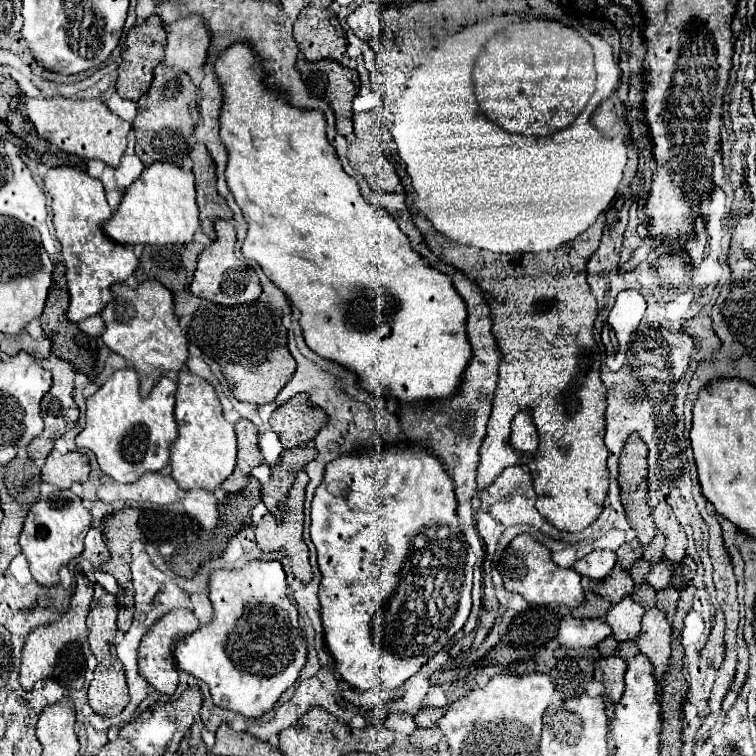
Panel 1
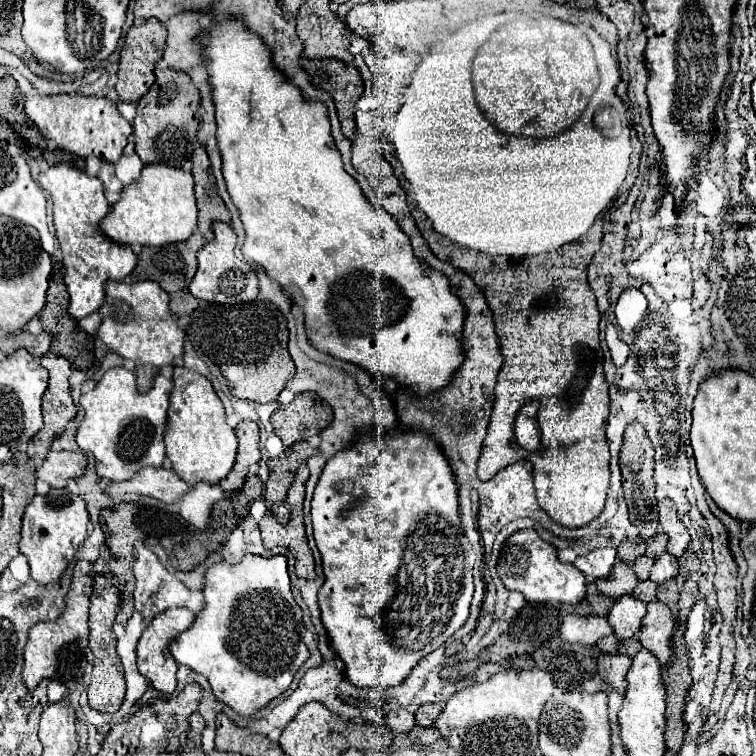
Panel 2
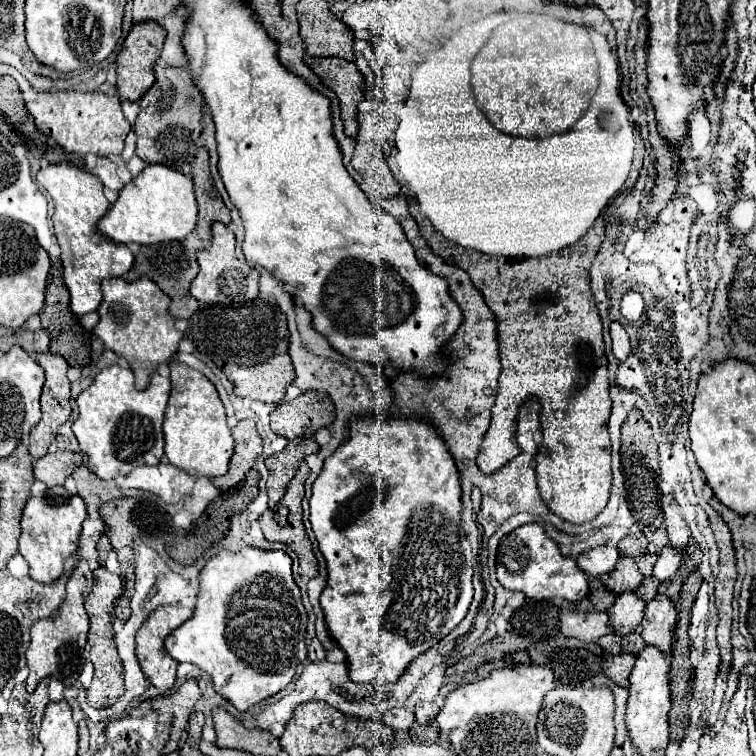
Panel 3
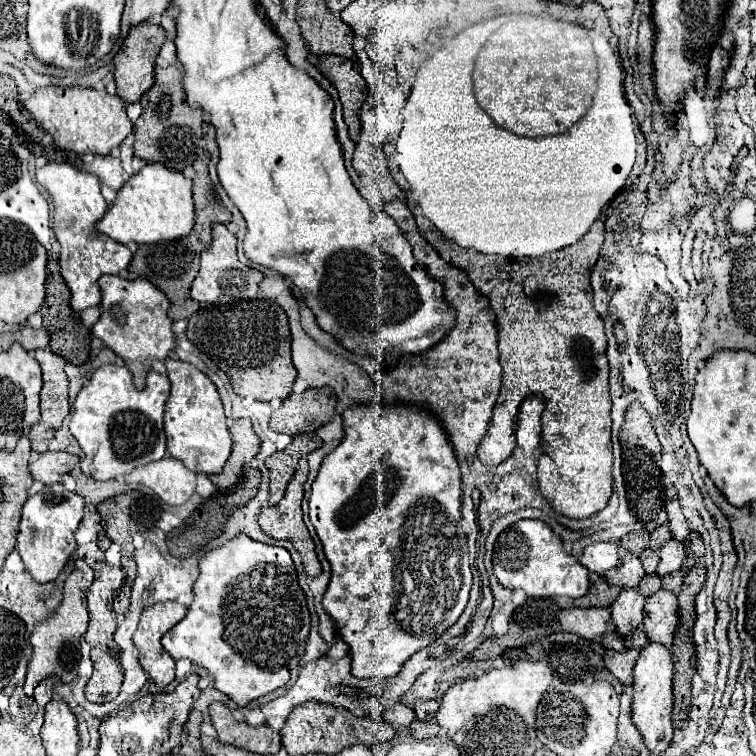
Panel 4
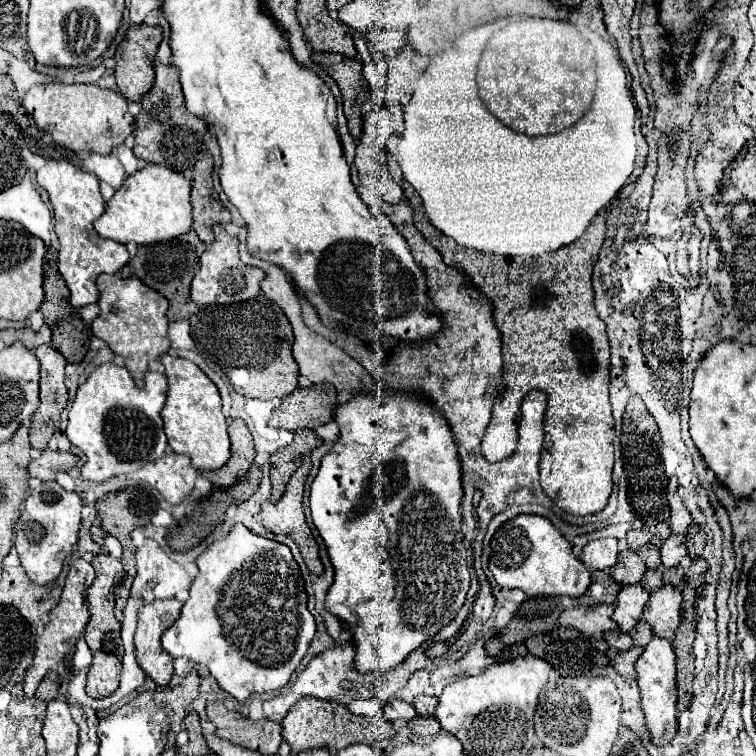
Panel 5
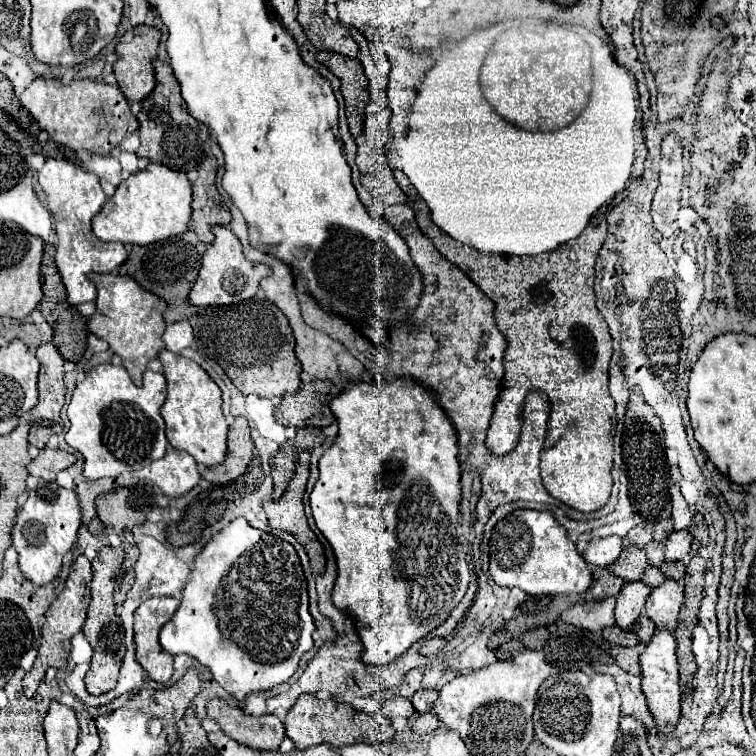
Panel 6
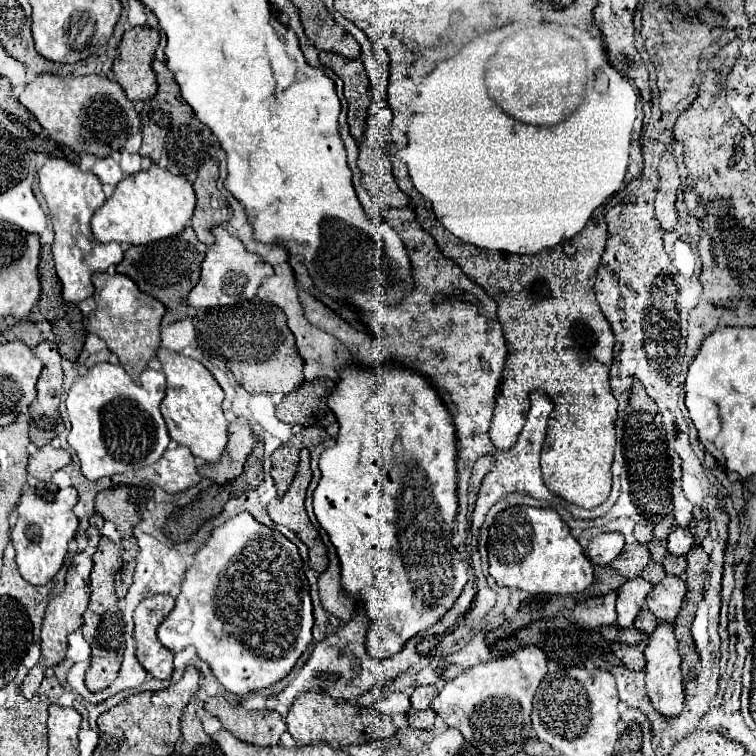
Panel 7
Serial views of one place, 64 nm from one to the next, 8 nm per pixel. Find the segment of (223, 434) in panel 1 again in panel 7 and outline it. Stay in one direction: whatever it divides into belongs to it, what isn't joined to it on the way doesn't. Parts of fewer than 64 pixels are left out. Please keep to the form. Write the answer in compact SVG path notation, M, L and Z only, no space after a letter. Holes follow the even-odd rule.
M158 348L158 360L166 374L166 396L162 400L162 416L170 438L186 446L202 462L218 462L226 446L228 422L222 414L224 392L214 376L194 358L186 358L168 348Z

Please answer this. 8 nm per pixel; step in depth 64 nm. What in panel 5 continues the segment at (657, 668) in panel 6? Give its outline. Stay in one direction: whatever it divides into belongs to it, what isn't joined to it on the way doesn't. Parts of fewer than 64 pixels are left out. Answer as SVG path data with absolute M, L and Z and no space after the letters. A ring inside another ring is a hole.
M652 638L636 662L636 682L640 690L640 704L644 712L644 722L650 730L650 740L654 746L668 744L676 734L676 656L672 644L664 638Z

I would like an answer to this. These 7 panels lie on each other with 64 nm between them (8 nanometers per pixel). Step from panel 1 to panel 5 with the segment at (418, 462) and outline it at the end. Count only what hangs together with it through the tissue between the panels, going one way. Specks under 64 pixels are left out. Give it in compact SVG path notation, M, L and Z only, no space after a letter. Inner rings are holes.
M383 391L380 396L370 394L358 394L354 400L342 404L334 412L334 420L340 426L340 438L334 444L334 448L322 458L320 470L312 482L310 488L310 510L312 510L312 522L324 540L328 548L330 562L334 566L334 584L330 586L326 594L326 610L330 610L336 618L340 618L344 624L348 624L348 630L352 632L352 642L356 646L356 658L354 666L360 674L370 672L390 672L400 662L408 658L410 652L414 652L418 646L422 646L426 640L430 640L434 634L438 634L460 610L460 606L466 600L466 592L470 588L470 572L466 564L466 548L464 544L458 544L458 528L462 522L460 514L460 502L462 502L462 482L460 482L460 460L458 460L458 448L454 442L454 434L440 416L440 412L422 400L416 394L406 392Z

